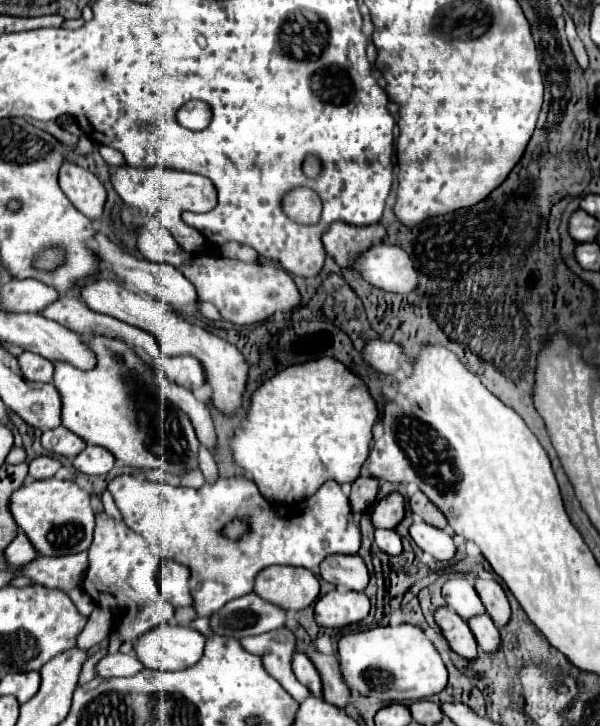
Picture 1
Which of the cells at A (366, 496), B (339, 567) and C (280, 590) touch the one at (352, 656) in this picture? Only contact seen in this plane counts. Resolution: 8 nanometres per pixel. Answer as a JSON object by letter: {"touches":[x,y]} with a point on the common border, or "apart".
{"A":"apart","B":"apart","C":"apart"}

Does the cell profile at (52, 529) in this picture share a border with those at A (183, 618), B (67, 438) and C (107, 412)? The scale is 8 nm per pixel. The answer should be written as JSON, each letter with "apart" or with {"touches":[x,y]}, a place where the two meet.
{"A":"apart","B":"apart","C":"apart"}

